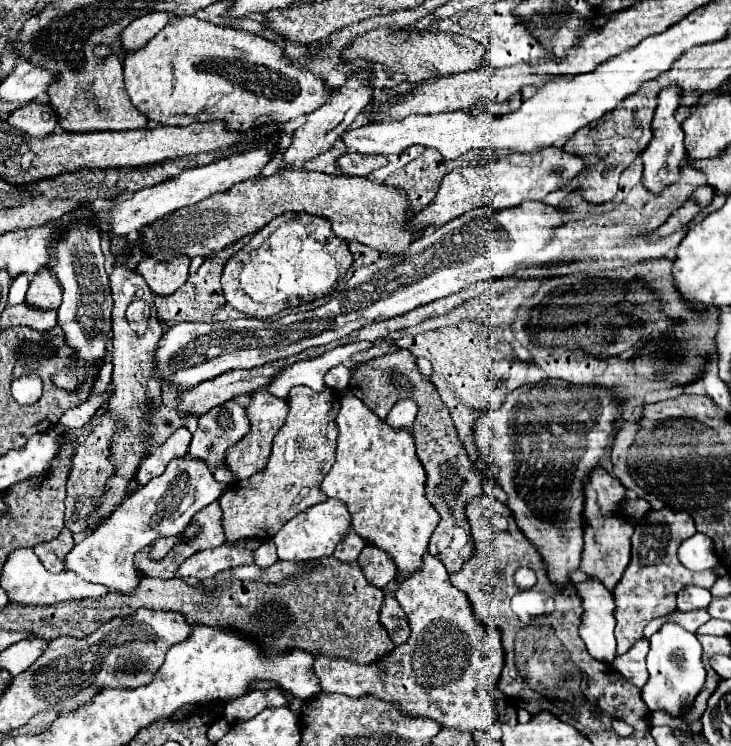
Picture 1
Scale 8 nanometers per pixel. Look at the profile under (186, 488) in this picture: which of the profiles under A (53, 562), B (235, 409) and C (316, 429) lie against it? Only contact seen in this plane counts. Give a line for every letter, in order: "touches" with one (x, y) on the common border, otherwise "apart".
A: touches (66, 555)
B: touches (200, 458)
C: touches (223, 492)

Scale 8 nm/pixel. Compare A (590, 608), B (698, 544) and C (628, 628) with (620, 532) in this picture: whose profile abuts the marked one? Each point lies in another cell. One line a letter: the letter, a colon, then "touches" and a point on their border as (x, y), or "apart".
A: touches (601, 583)
B: apart
C: touches (630, 557)

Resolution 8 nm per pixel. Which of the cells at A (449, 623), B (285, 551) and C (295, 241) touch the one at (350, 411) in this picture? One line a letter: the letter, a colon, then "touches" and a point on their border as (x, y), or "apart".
A: touches (419, 568)
B: touches (346, 508)
C: apart

